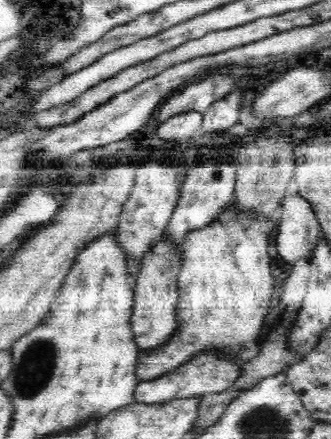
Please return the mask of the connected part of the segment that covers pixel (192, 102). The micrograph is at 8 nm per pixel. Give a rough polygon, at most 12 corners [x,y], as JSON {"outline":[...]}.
{"outline":[[209,76],[162,104],[163,124],[179,113],[203,113],[233,90],[235,78]]}

